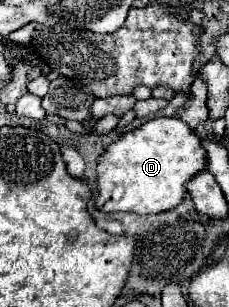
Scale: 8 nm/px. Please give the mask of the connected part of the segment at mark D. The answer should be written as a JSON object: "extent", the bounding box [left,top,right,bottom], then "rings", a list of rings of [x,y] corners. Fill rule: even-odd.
{"extent":[98,117,208,215],"rings":[[[156,117],[128,131],[112,143],[98,161],[98,199],[104,213],[134,211],[138,215],[162,213],[178,207],[186,197],[186,183],[208,165],[206,149],[196,131],[178,117]]]}

